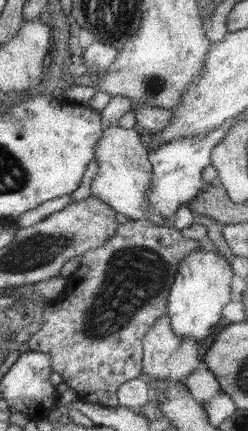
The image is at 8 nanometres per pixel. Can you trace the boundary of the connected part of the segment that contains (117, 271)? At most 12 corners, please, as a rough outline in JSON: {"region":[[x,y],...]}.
{"region":[[129,220],[82,254],[43,325],[78,399],[120,405],[200,242]]}

